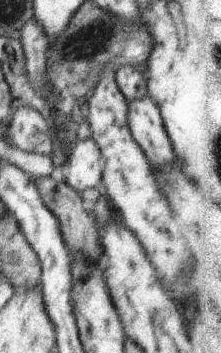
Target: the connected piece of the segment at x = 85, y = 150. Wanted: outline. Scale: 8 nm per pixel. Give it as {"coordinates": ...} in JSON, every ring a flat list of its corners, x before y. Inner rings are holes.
{"coordinates":[[91,138,76,142,65,164,65,182,79,195,90,188,100,188,104,159]]}

